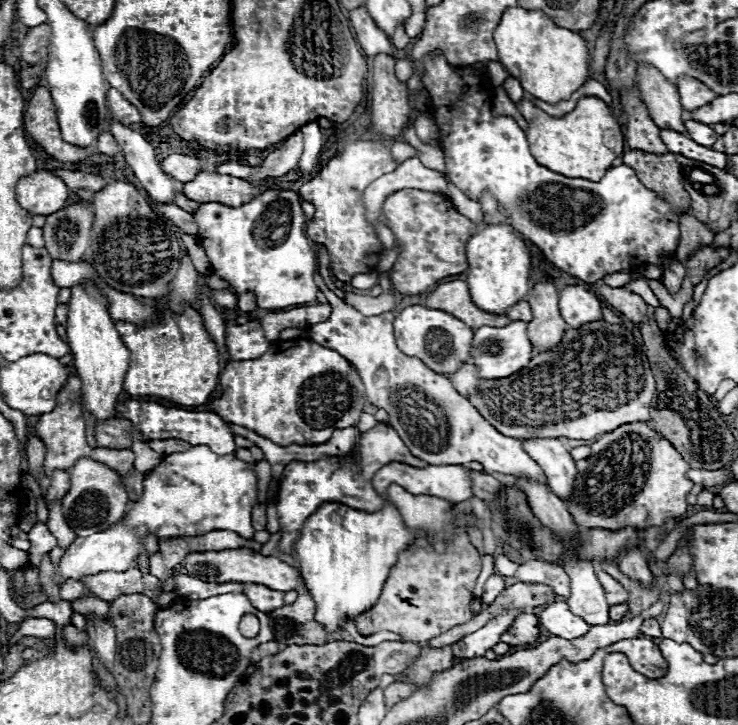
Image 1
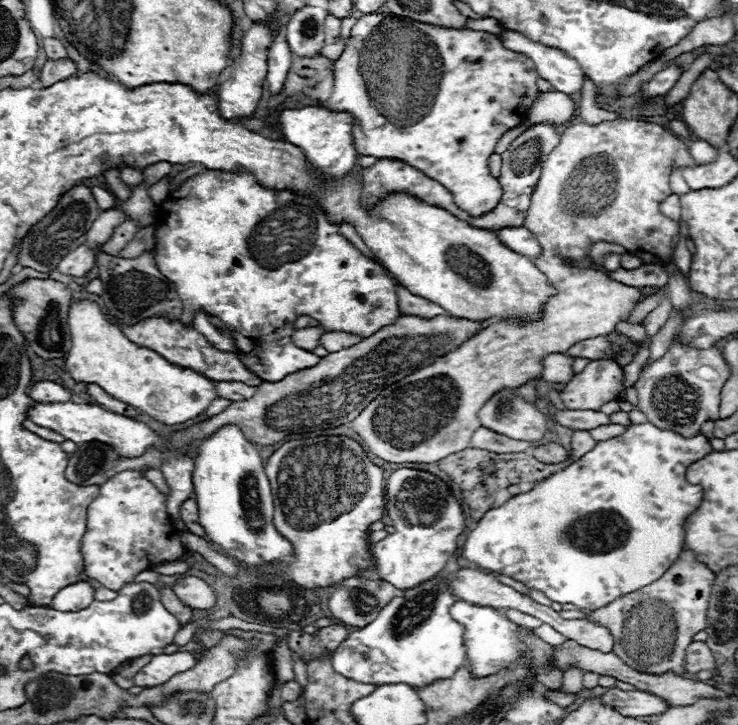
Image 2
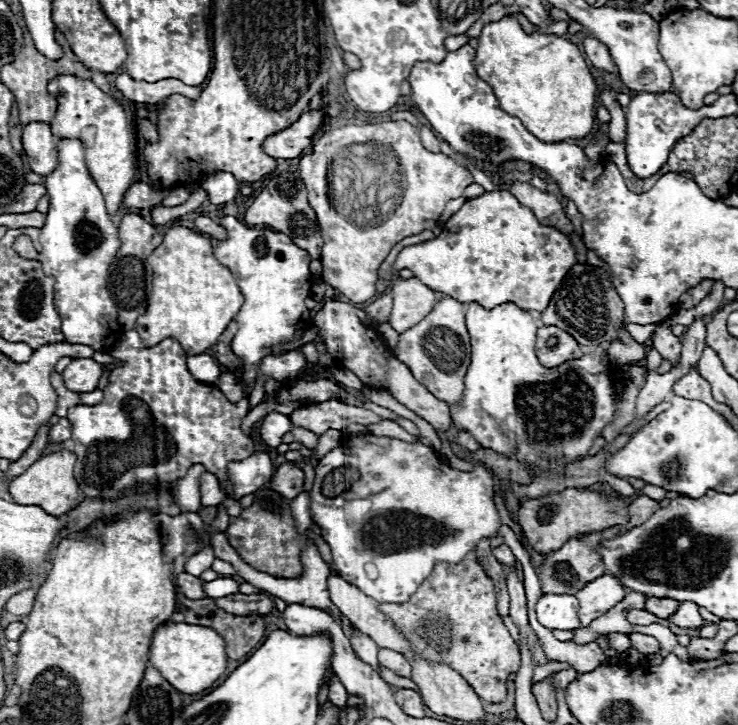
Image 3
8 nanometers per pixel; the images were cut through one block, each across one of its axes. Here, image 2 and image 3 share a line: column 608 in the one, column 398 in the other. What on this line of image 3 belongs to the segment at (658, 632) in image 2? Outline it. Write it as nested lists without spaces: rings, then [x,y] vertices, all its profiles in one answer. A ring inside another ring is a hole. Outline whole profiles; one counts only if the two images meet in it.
[[[476,552],[466,554],[460,564],[436,564],[432,574],[420,584],[410,600],[406,600],[404,604],[378,604],[378,608],[380,612],[384,612],[384,616],[388,616],[388,620],[394,622],[396,630],[408,636],[408,642],[412,644],[412,648],[416,648],[416,654],[420,658],[428,662],[448,664],[450,668],[460,672],[484,702],[504,702],[508,676],[520,668],[520,652],[510,632],[502,624],[500,614],[496,612],[494,582],[484,574],[482,566],[476,560]]]

